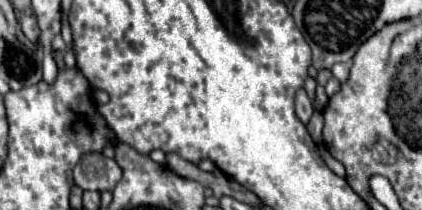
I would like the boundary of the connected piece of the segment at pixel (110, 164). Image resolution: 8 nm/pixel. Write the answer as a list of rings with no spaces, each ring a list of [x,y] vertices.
[[[86,153],[74,167],[74,183],[90,191],[112,191],[120,177],[120,165],[102,153]]]

